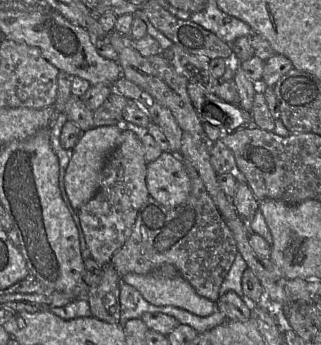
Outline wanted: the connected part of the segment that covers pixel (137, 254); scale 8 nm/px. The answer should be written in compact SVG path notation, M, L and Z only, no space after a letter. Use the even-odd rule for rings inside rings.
M192 166L186 168L192 185L188 199L177 207L168 207L149 197L137 214L130 237L112 256L109 264L121 276L127 273L148 274L172 266L192 285L198 295L216 302L220 297L221 286L238 253L236 241L196 170Z

